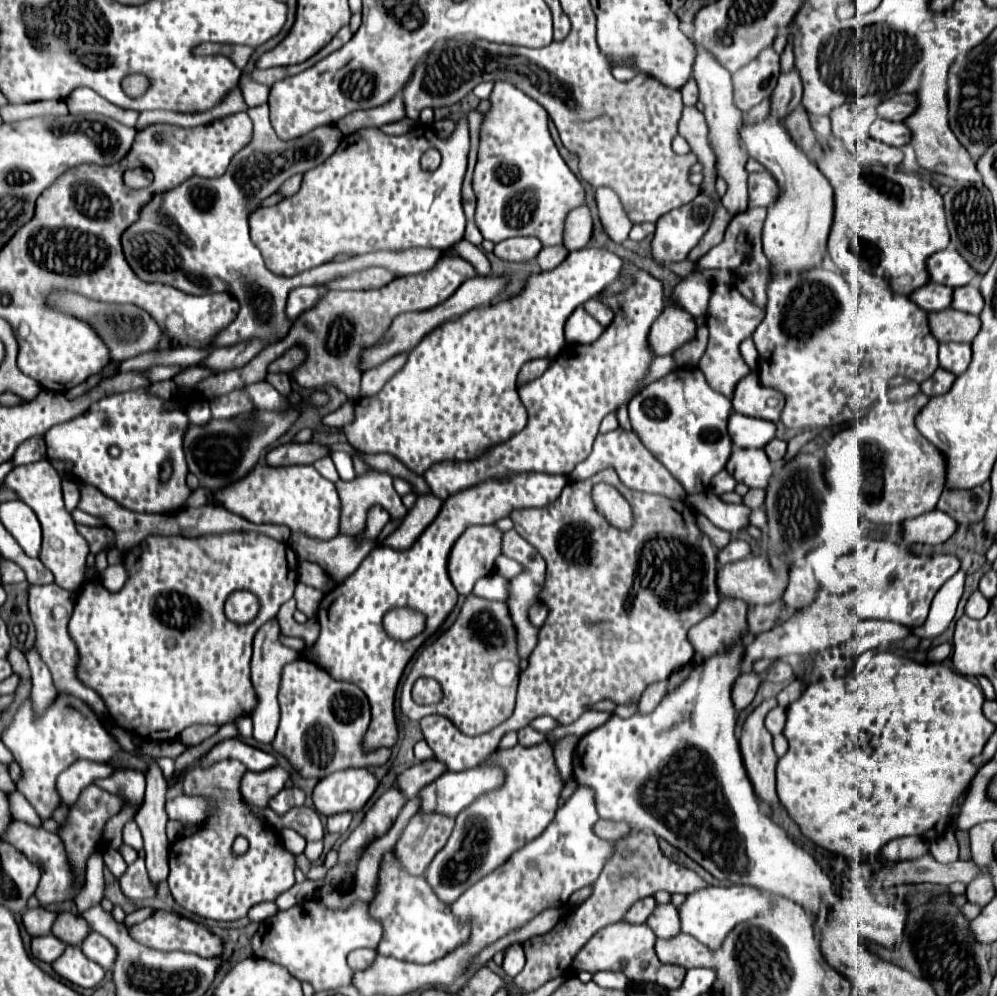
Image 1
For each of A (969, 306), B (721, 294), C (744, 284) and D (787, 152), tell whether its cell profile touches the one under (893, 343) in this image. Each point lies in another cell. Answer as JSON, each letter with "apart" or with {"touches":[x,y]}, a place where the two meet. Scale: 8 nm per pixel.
{"A":"apart","B":{"touches":[759,323]},"C":{"touches":[766,292]},"D":{"touches":[793,270]}}

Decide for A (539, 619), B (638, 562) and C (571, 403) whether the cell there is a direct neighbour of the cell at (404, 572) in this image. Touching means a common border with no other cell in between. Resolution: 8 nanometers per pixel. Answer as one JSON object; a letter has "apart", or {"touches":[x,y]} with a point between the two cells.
{"A":"apart","B":{"touches":[540,507]},"C":{"touches":[504,476]}}

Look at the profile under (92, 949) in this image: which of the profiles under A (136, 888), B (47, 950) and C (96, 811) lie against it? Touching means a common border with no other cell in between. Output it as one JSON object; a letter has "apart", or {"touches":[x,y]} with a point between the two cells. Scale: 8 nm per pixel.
{"A":"apart","B":"apart","C":"apart"}

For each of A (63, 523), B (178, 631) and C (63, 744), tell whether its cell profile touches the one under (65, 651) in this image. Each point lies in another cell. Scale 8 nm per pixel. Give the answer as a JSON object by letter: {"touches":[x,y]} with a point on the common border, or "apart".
{"A":{"touches":[63,588]},"B":{"touches":[78,666]},"C":{"touches":[83,701]}}

